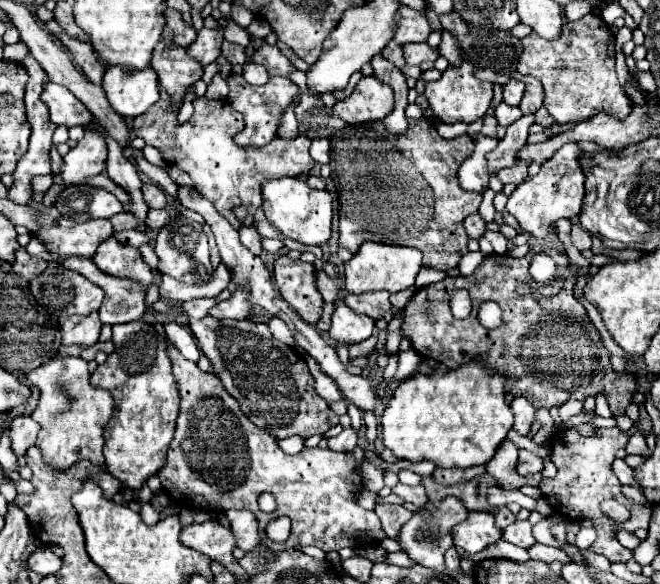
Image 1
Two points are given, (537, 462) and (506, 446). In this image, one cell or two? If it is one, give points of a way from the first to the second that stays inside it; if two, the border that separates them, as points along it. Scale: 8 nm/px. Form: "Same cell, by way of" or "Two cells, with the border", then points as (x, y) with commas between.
Two cells, with the border (519, 450), (518, 465), (516, 468), (518, 474), (520, 476), (527, 477), (529, 475), (534, 475), (535, 473), (541, 473)

